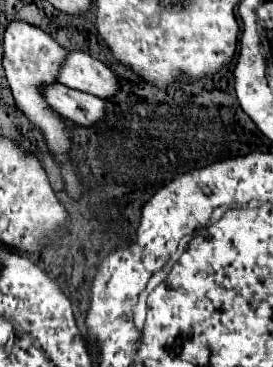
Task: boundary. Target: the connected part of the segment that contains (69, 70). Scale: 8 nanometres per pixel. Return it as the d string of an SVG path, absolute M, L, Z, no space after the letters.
M83 51L67 53L67 59L63 61L63 65L59 65L57 83L97 95L101 99L115 95L119 89L115 73L99 59Z

